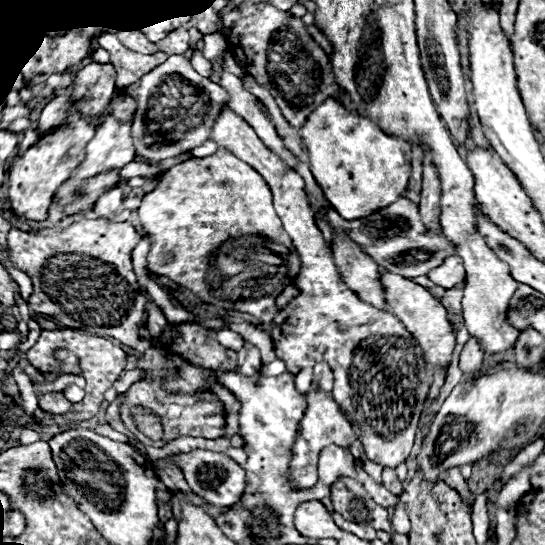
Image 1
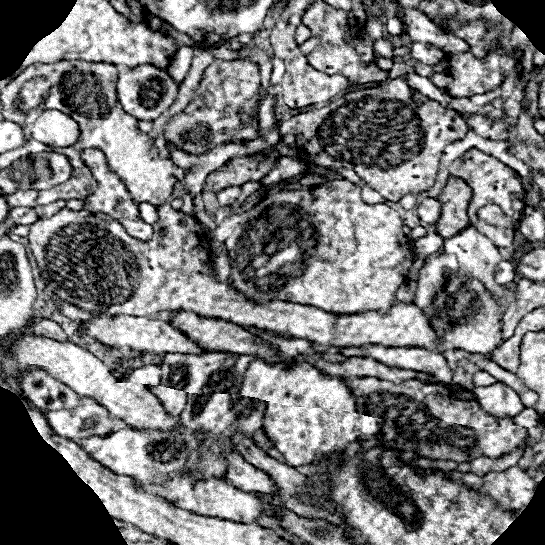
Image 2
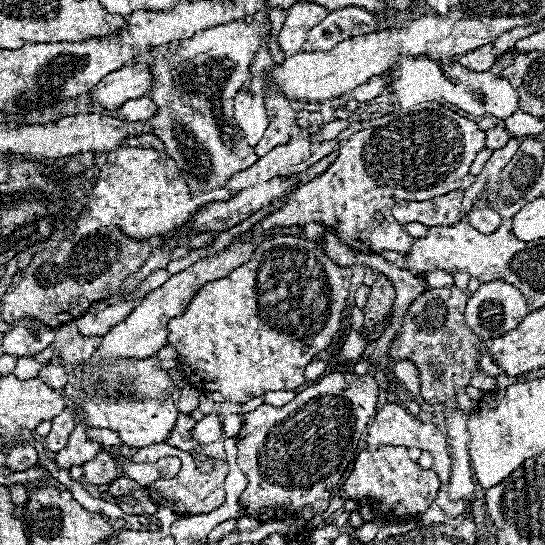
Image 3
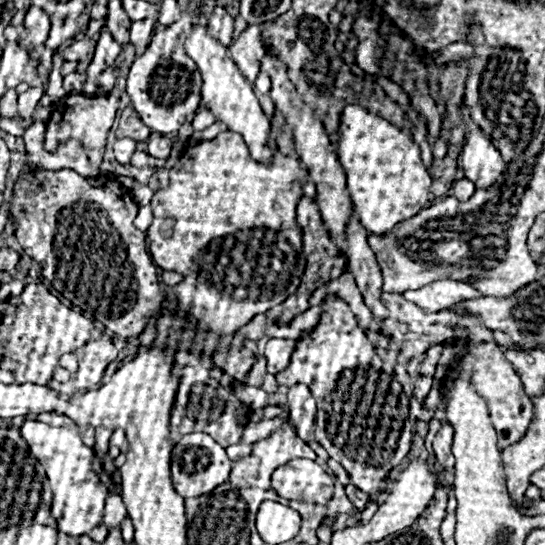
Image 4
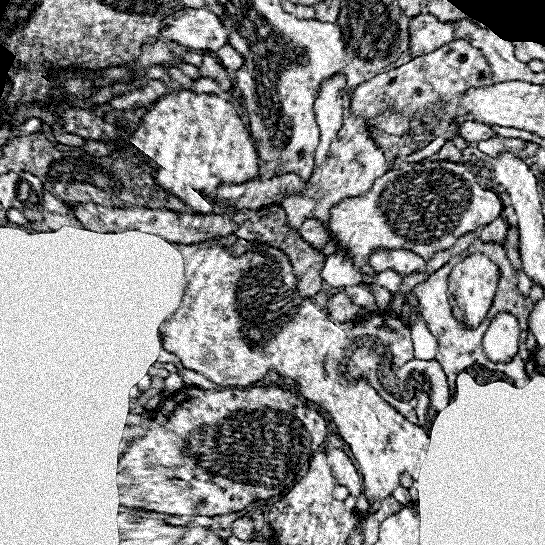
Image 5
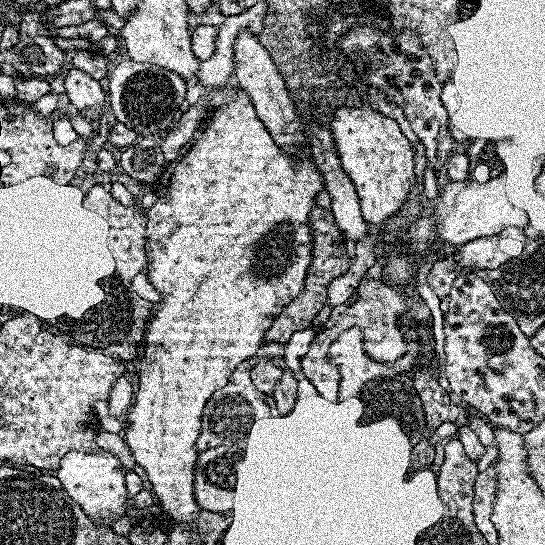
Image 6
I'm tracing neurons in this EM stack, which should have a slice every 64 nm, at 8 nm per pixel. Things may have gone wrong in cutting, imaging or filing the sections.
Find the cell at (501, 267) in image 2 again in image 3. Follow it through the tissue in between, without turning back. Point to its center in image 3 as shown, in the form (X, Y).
(105, 437)

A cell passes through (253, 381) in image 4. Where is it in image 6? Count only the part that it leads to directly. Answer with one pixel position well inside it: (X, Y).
(287, 389)

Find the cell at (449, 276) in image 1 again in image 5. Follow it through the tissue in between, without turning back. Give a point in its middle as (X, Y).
(328, 99)

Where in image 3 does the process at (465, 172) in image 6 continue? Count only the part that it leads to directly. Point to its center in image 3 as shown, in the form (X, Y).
(141, 108)

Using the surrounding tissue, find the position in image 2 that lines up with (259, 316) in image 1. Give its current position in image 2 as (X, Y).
(227, 226)

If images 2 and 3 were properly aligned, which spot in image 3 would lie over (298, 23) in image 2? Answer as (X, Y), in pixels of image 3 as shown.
(438, 468)

